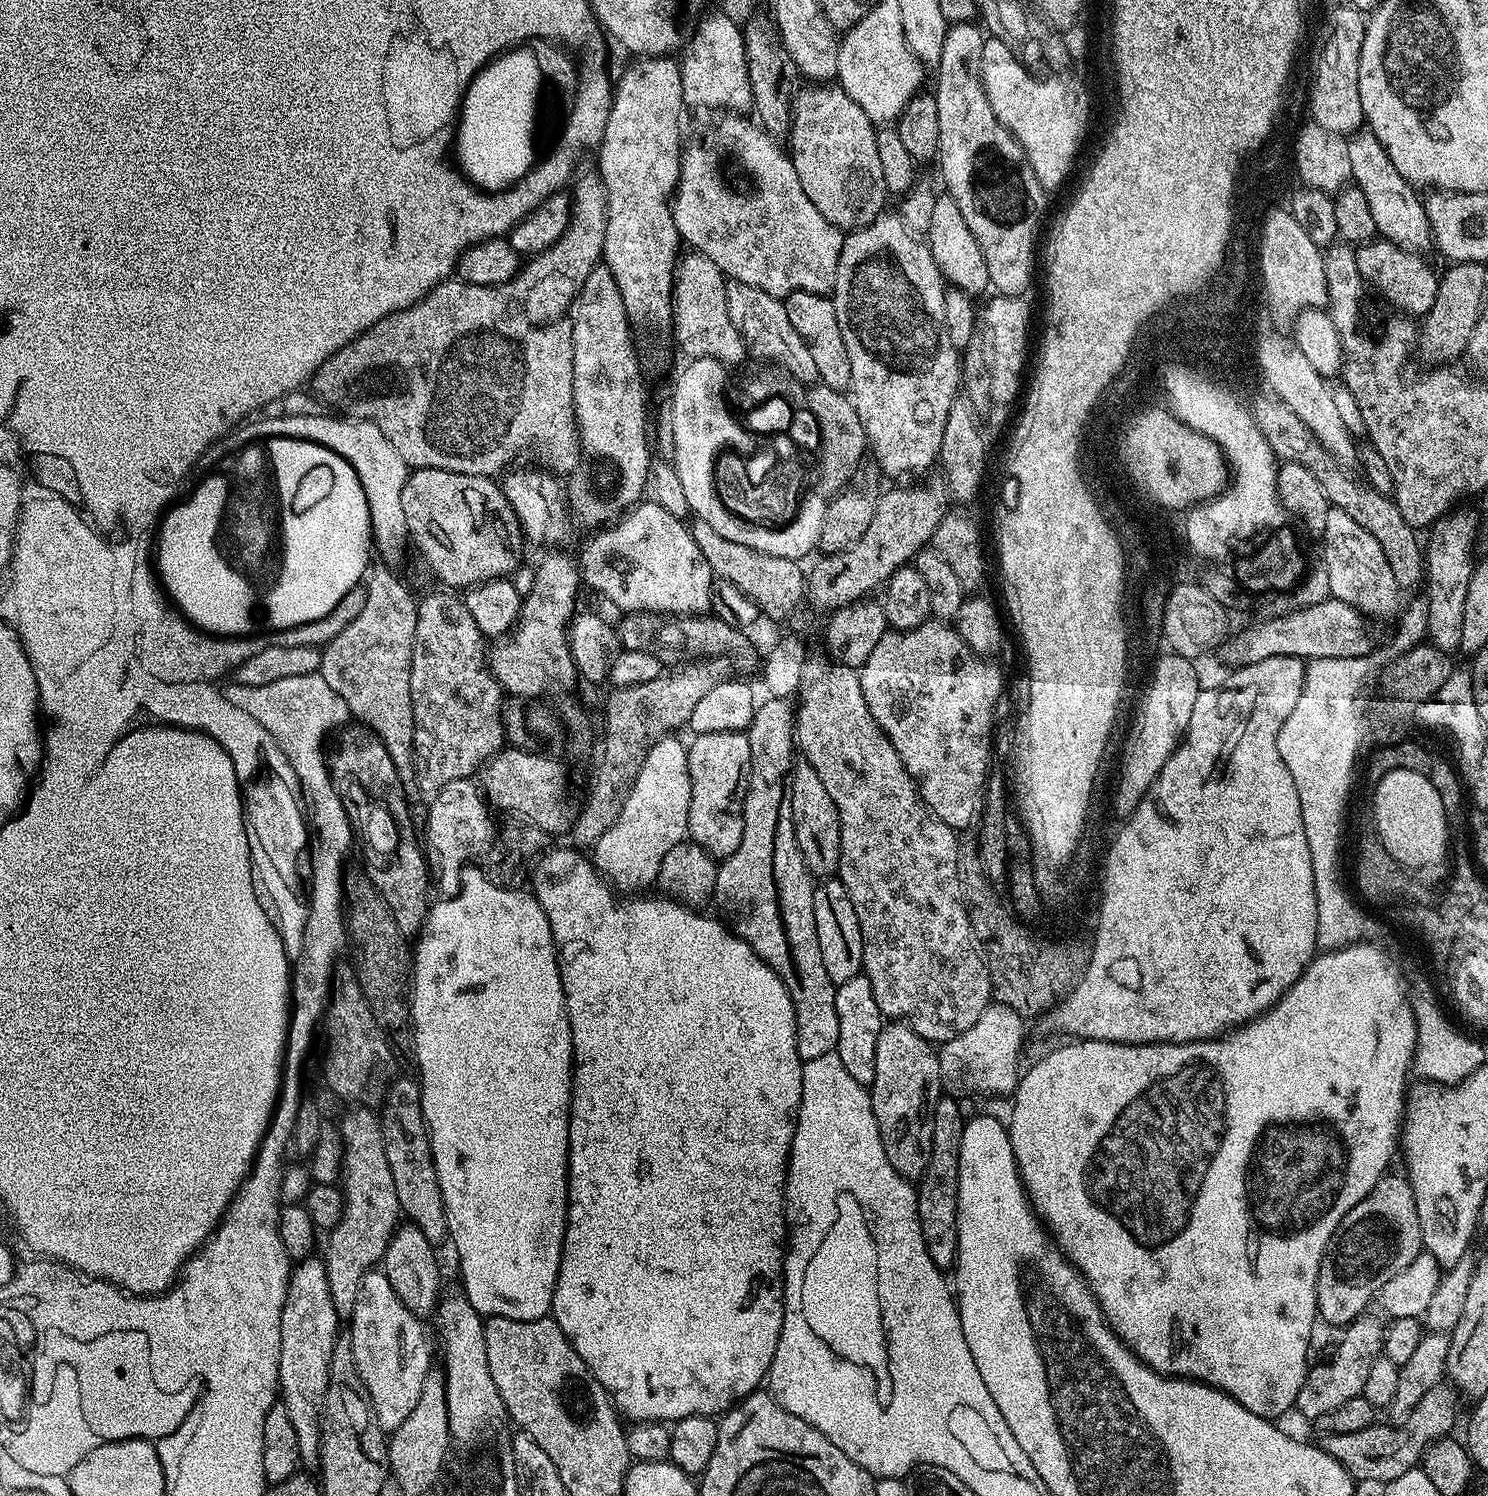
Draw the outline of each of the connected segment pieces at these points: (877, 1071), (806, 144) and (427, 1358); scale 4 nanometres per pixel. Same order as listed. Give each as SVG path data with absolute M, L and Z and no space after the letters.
M888 1022L881 1028L878 1034L878 1046L874 1049L874 1082L870 1085L870 1095L874 1118L878 1122L886 1158L890 1158L890 1166L894 1166L894 1170L898 1170L898 1174L902 1174L905 1180L919 1181L930 1162L932 1111L942 1098L942 1081L939 1058L933 1045L923 1040L910 1025Z
M812 82L804 87L808 88L801 87L792 101L792 125L786 137L794 170L798 170L798 182L802 182L802 190L806 190L806 198L814 202L818 214L822 214L822 218L835 228L851 230L870 226L870 222L877 220L885 211L884 203L890 199L878 159L877 125L862 114L862 106L858 106L847 91L844 93L840 88L832 88L840 86Z
M383 1270L367 1272L358 1286L358 1298L350 1317L352 1349L358 1374L370 1394L374 1414L380 1429L386 1434L409 1417L421 1397L422 1382L434 1361L428 1353L428 1340L424 1337L421 1317L410 1314L402 1306L402 1298L394 1294L394 1286L386 1278Z

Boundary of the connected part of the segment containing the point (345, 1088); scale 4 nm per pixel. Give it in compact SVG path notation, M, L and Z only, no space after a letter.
M337 967L334 972L334 983L331 985L331 995L328 998L327 1008L325 1008L322 1017L322 1032L324 1028L324 1080L328 1083L328 1088L336 1096L341 1096L344 1100L352 1100L348 1102L355 1102L360 1106L376 1106L383 1101L388 1092L388 1088L391 1087L394 1081L394 1073L392 1071L398 1067L398 1061L393 1056L390 1046L386 1042L386 1038L382 1034L382 1030L378 1030L378 1022L374 1022L374 1014L370 1014L370 1006L364 1001L364 995L360 989L360 984L356 981L355 971L351 967L342 968Z

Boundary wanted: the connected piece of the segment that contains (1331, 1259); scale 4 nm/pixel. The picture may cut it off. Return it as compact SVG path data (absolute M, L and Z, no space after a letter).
M1385 1174L1342 1218L1318 1270L1316 1310L1321 1321L1347 1326L1365 1311L1390 1276L1388 1264L1414 1262L1424 1248L1414 1190L1407 1175Z

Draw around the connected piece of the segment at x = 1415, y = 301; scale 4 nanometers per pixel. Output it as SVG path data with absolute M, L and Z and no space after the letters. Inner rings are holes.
M1383 238L1372 239L1356 248L1356 261L1361 278L1371 287L1373 284L1393 304L1393 309L1412 318L1425 317L1438 294L1438 272L1424 259L1423 255L1402 250L1394 242Z

